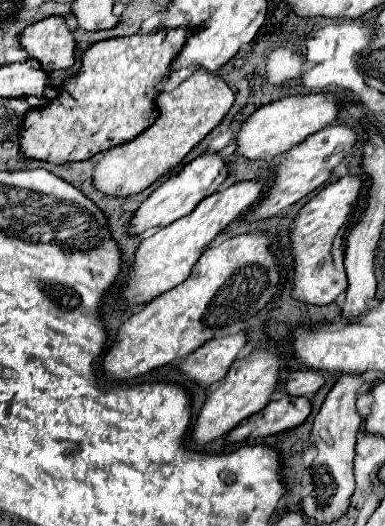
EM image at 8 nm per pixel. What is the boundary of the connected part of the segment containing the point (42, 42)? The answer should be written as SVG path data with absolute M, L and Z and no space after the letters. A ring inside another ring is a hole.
M47 17L29 25L19 43L23 51L41 63L43 71L69 69L75 63L75 39L73 31L65 27L63 17Z

